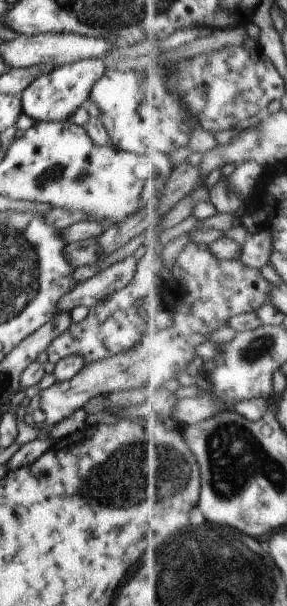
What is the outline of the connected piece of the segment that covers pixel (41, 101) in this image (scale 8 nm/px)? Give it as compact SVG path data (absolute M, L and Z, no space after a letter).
M83 60L57 66L54 70L35 78L20 95L22 111L35 122L64 122L90 99L93 86L105 73L103 60Z

